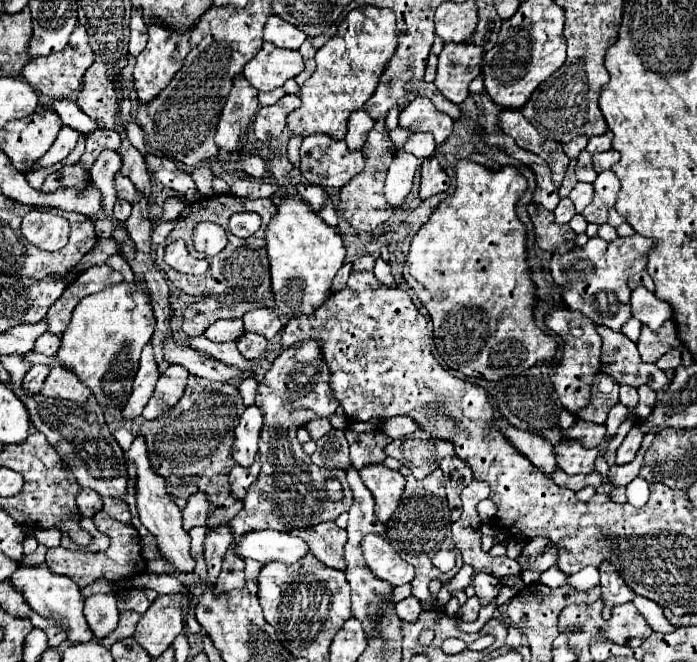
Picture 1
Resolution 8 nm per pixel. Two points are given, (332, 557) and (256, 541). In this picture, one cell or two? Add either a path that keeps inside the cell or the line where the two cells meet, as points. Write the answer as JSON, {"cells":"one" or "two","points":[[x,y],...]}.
{"cells":"two","points":[[289,531],[291,535],[299,536],[308,543],[309,553]]}

